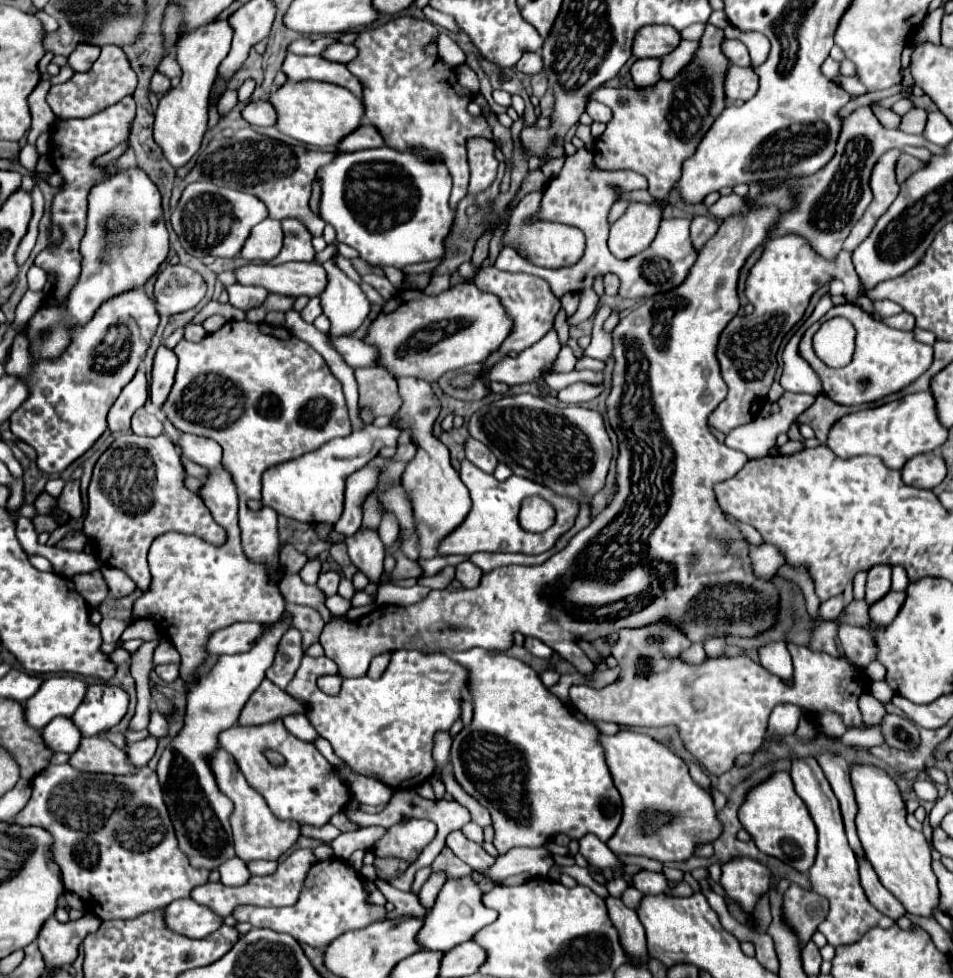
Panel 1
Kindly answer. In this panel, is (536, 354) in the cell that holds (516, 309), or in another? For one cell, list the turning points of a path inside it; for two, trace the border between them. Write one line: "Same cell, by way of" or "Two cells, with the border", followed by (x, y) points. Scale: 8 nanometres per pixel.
Two cells, with the border (519, 354), (521, 351), (537, 343), (537, 341), (540, 341), (547, 334), (547, 331), (553, 328)

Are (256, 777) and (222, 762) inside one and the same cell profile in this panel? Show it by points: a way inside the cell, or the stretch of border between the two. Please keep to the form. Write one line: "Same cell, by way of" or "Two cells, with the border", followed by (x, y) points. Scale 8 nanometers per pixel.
Two cells, with the border (220, 746), (223, 746), (223, 749), (235, 758), (247, 783), (265, 798), (271, 813), (277, 819), (296, 821), (302, 826)

